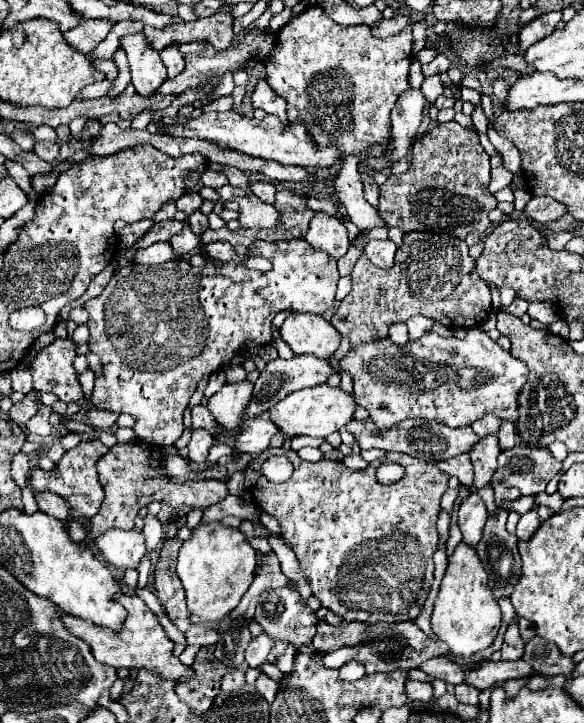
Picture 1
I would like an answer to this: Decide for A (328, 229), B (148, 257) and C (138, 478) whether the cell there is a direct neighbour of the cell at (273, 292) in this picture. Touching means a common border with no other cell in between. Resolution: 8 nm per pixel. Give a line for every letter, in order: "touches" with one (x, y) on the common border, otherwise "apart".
A: touches (319, 249)
B: touches (158, 263)
C: touches (149, 443)

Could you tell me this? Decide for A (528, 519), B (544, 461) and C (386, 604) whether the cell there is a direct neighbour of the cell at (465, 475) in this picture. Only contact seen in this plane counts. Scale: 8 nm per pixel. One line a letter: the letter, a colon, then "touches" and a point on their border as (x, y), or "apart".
A: apart
B: apart
C: touches (442, 470)

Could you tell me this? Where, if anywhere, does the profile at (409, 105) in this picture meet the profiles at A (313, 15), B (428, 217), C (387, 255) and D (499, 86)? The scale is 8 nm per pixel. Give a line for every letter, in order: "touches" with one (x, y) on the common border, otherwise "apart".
A: touches (389, 115)
B: touches (411, 147)
C: apart
D: apart

